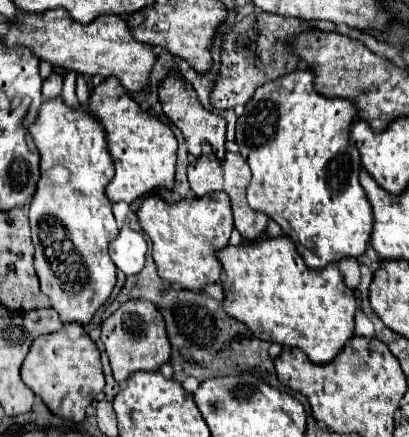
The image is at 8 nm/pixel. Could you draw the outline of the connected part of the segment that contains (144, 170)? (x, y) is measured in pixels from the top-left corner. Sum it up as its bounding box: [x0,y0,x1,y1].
[88,77,178,203]

